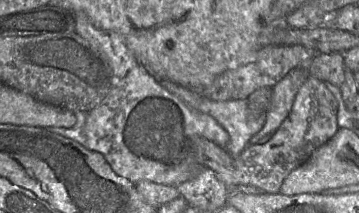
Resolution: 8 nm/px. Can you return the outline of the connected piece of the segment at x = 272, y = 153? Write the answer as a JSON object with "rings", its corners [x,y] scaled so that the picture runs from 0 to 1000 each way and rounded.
{"rings":[[[858,357],[833,413],[802,545],[738,676],[691,681],[652,742],[649,869],[702,869],[733,906],[777,906],[791,840],[936,624],[939,474],[903,385]]]}

